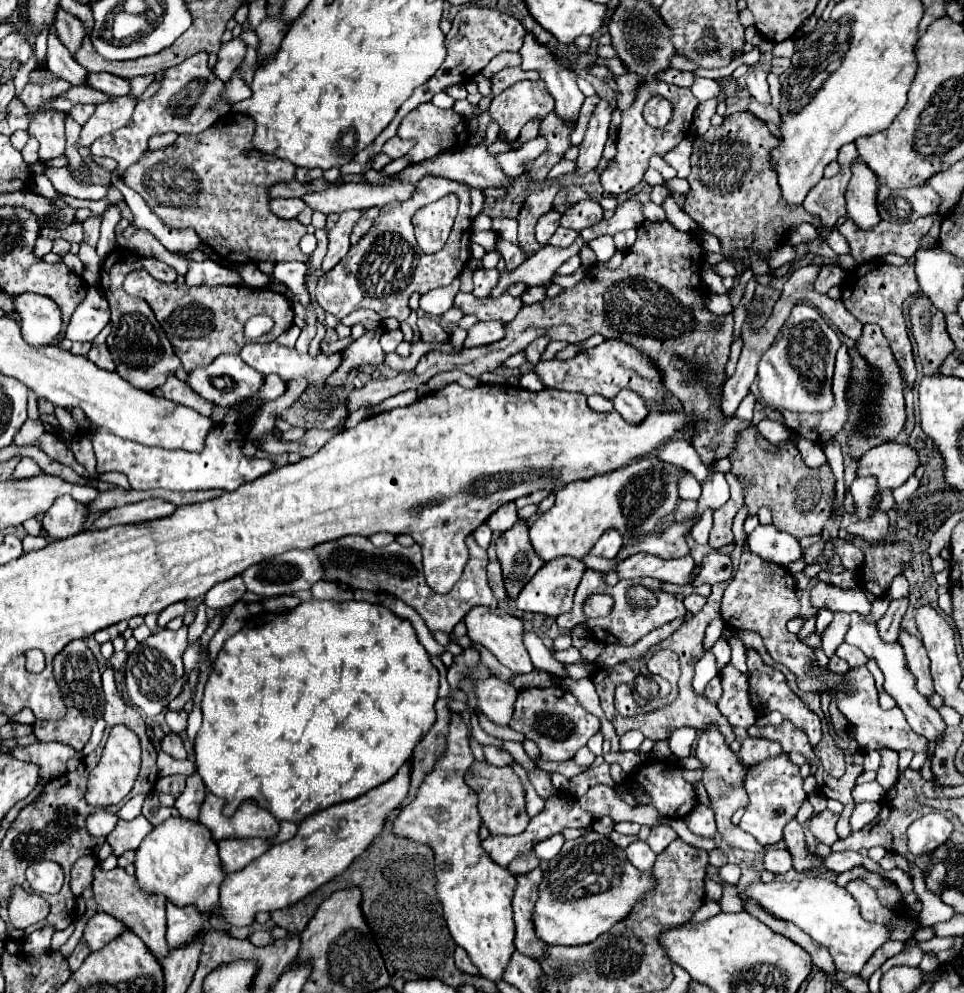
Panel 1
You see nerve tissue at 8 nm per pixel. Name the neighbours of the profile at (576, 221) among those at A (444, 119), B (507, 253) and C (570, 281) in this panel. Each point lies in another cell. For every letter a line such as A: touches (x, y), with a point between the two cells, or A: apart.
A: apart
B: apart
C: apart

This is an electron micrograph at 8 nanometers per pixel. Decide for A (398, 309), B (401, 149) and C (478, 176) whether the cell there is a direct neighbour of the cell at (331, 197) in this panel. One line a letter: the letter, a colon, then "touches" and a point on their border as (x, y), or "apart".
A: touches (401, 201)
B: apart
C: touches (400, 181)

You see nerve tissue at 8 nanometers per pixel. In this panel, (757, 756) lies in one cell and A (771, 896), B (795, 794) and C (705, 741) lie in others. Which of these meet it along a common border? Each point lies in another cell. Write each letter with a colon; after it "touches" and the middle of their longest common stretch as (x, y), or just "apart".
A: apart
B: touches (764, 759)
C: touches (740, 761)

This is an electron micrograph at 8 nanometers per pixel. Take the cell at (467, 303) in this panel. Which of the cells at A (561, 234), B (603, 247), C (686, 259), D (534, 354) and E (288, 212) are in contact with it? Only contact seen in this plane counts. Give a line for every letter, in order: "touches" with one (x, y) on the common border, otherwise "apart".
A: apart
B: apart
C: touches (516, 315)
D: apart
E: apart

